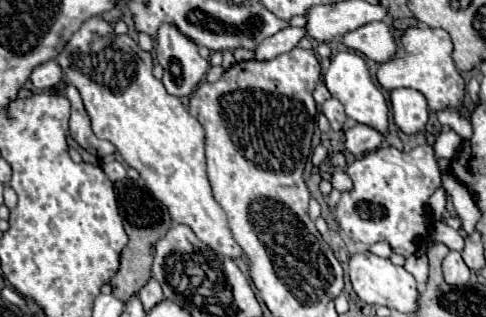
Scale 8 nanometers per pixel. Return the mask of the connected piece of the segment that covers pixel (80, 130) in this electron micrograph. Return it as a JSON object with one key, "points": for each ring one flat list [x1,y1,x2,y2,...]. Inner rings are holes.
{"points":[[69,84,63,94,71,102,71,122,69,122,69,128,71,128,71,136,77,140,77,144,83,146,89,154,93,154,97,158,103,158,107,154,115,154,113,144,109,144,105,140,99,140,93,134,91,122,89,122,89,114,83,108,83,102,81,102,81,96,79,96,77,88]]}

